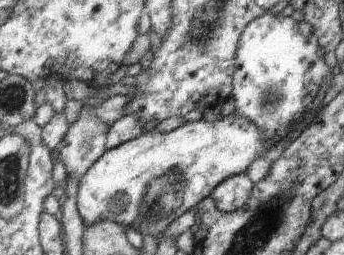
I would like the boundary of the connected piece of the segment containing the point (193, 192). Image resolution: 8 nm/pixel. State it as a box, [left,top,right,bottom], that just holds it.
[78,114,276,237]

